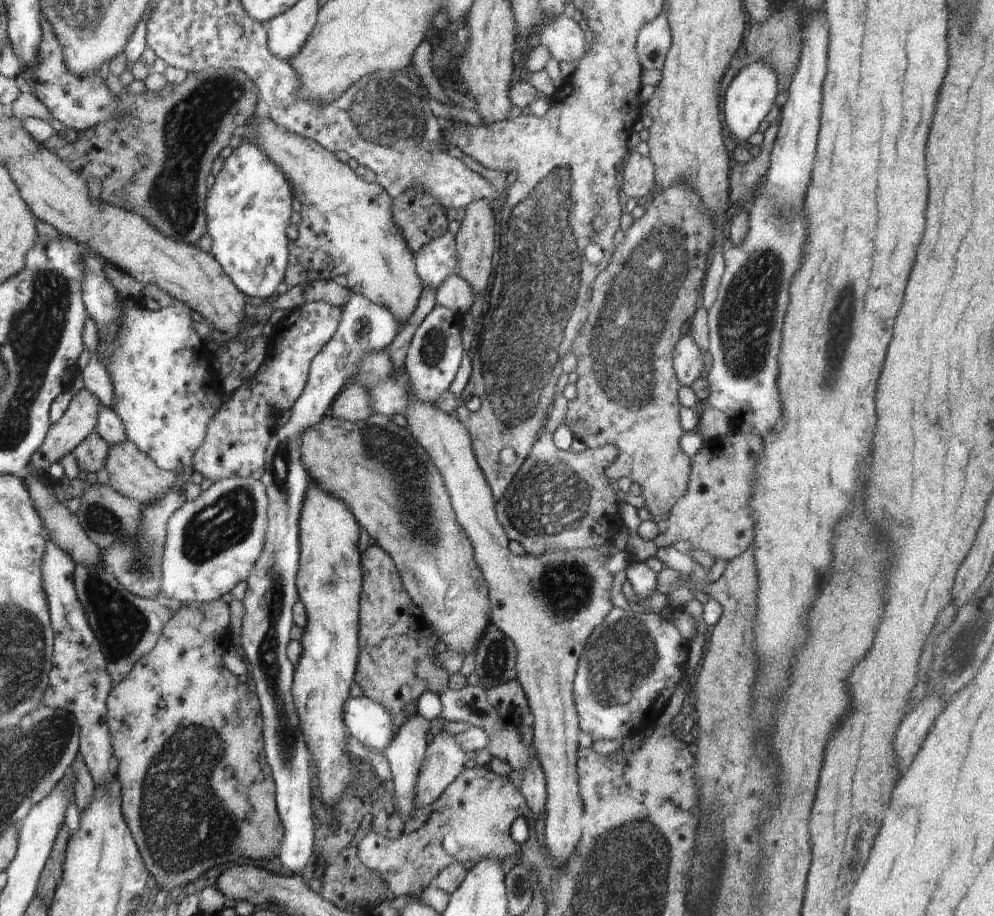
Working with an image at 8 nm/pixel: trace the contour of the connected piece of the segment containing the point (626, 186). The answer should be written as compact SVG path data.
M631 151L628 154L626 164L621 166L620 185L621 190L628 198L644 198L655 185L654 164L650 157L640 156L638 152Z

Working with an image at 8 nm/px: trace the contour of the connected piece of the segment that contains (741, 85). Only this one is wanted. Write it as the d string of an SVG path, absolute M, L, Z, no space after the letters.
M749 60L728 86L724 94L724 120L728 125L728 130L741 140L743 146L768 116L778 94L777 86L777 74L774 68L762 60Z

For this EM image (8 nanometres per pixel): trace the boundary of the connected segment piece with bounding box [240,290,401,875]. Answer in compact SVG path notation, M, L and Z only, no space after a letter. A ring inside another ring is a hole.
M350 291L348 302L340 308L340 324L330 342L326 342L324 348L314 356L311 362L308 380L300 398L296 400L294 406L286 413L282 424L275 430L272 438L269 440L265 452L265 471L261 476L261 481L265 486L268 498L268 528L264 537L264 550L260 558L254 562L252 572L247 578L247 590L242 600L244 616L242 619L241 645L247 656L245 659L247 668L250 669L252 676L252 687L255 689L256 696L260 701L260 714L262 714L262 738L264 739L264 752L266 762L270 766L272 778L275 786L276 808L281 820L283 835L280 845L280 860L284 868L289 868L291 874L300 874L300 870L308 864L310 856L314 854L314 834L315 820L312 812L312 766L311 754L306 746L306 740L300 728L300 720L296 714L296 708L291 693L294 680L294 665L288 660L286 650L290 639L290 632L294 628L294 614L292 606L294 600L298 600L298 590L296 590L296 574L298 574L298 562L300 562L300 549L298 548L298 520L300 520L300 510L302 502L306 500L306 492L310 486L310 478L307 469L302 464L302 434L326 416L326 411L332 406L338 393L346 387L352 378L360 370L362 362L374 354L384 350L389 344L392 344L394 338L401 329L398 320L390 310L384 306L378 306L370 302L365 296L358 292Z

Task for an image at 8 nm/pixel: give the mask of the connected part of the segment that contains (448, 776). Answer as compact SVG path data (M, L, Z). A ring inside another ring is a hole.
M441 731L435 738L429 737L414 792L416 808L436 802L465 769L465 761L465 752L458 746L456 735Z

